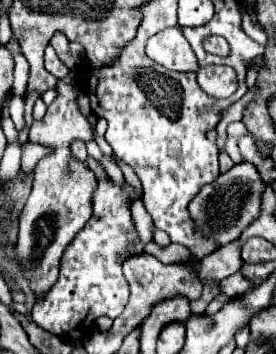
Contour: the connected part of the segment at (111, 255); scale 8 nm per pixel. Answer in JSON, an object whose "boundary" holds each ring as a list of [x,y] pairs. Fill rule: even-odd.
{"boundary":[[[100,181],[94,191],[94,213],[84,229],[74,237],[62,255],[62,271],[58,281],[44,293],[42,299],[36,299],[32,319],[42,329],[62,337],[74,333],[88,333],[94,319],[106,315],[116,319],[128,303],[128,283],[122,275],[122,261],[128,255],[142,253],[142,243],[132,225],[130,217],[132,189],[116,187],[112,181]],[[134,243],[134,249],[128,253],[126,245]]]}

